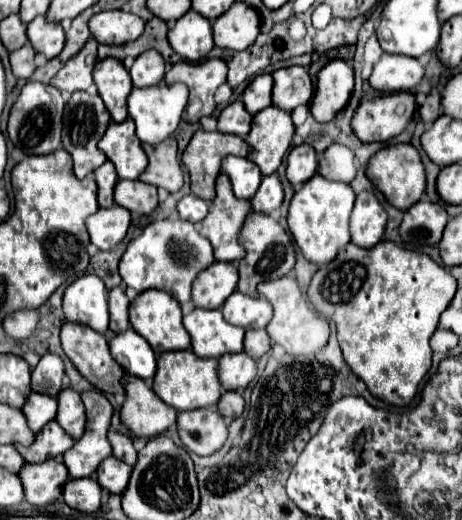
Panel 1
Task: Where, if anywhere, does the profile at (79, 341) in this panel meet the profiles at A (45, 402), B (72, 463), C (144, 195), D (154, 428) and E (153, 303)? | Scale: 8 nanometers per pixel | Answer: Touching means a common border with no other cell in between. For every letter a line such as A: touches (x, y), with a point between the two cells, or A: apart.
A: apart
B: touches (100, 391)
C: apart
D: touches (121, 383)
E: apart

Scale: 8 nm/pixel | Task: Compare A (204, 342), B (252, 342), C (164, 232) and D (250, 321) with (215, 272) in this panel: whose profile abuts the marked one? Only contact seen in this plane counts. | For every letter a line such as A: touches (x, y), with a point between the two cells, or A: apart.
A: touches (207, 308)
B: apart
C: touches (197, 278)
D: touches (226, 299)

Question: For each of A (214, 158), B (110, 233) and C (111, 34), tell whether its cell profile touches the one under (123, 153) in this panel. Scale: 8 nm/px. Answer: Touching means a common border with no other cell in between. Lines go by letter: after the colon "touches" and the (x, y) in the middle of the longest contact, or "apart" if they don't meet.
A: apart
B: apart
C: apart

